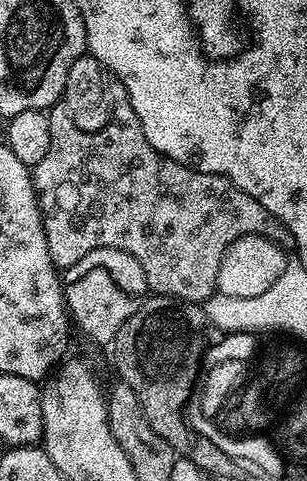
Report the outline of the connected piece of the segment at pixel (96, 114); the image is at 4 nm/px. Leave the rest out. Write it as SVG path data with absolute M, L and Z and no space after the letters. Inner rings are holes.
M92 55L83 56L73 64L61 100L48 110L48 114L51 119L51 151L47 151L47 155L43 155L40 163L32 166L31 172L33 188L37 191L37 201L41 204L41 215L45 218L45 234L49 243L49 254L58 270L64 271L71 268L75 263L79 263L85 255L96 249L122 249L130 253L141 264L149 288L154 294L172 297L182 303L204 303L218 292L217 276L221 260L228 248L241 236L263 236L278 243L290 240L289 228L282 221L275 219L275 215L271 215L271 211L267 211L267 207L263 207L263 203L259 203L259 199L247 195L223 175L204 173L190 166L181 165L175 159L155 151L155 147L151 147L147 135L143 135L139 115L135 115L135 107L131 107L131 99L127 95L123 83L113 76L104 65L100 65Z

